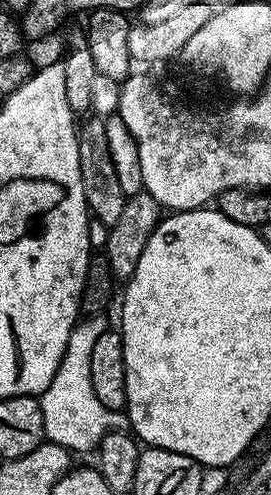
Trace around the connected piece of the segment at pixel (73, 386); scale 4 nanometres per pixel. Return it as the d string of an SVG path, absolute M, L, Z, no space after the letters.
M87 316L75 323L65 348L65 356L57 368L57 376L45 388L39 398L43 413L43 437L46 441L63 446L72 452L94 451L106 434L116 429L116 411L105 408L93 392L93 380L89 380L89 364L93 357L93 343L109 329L109 322L103 316Z

